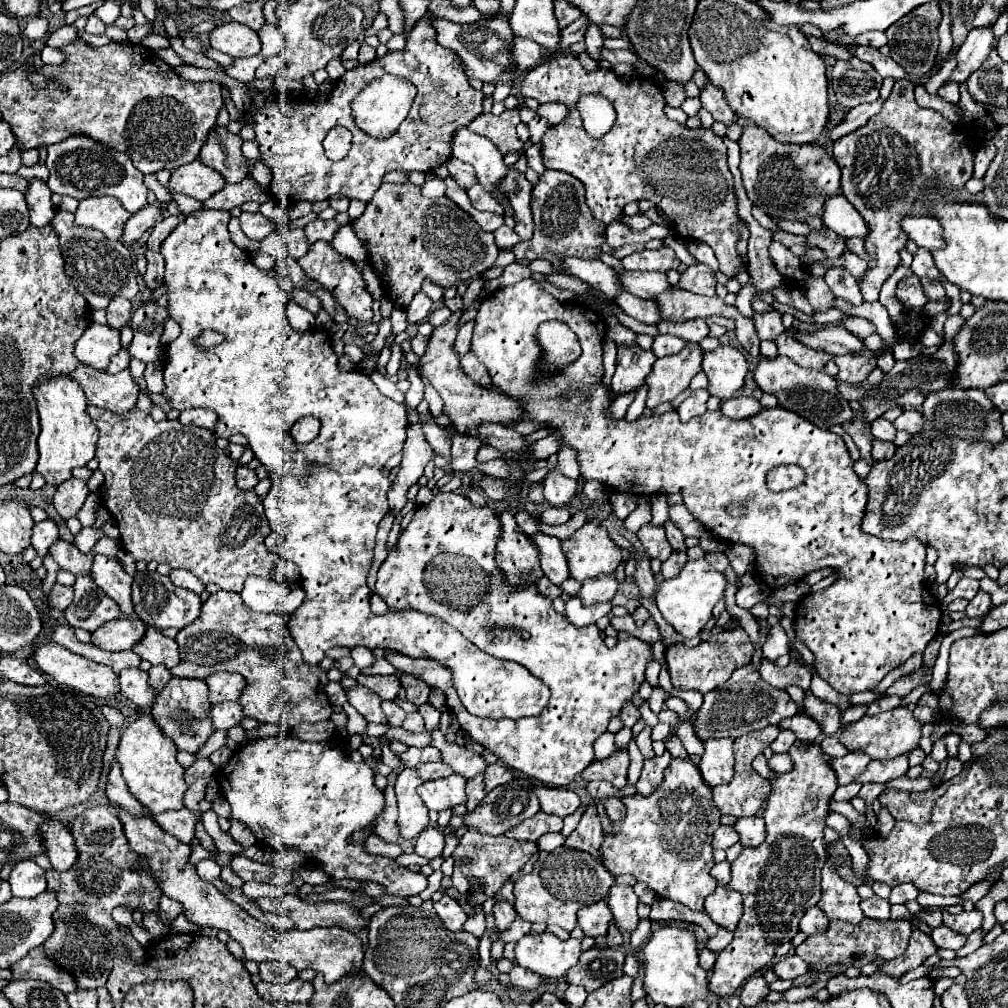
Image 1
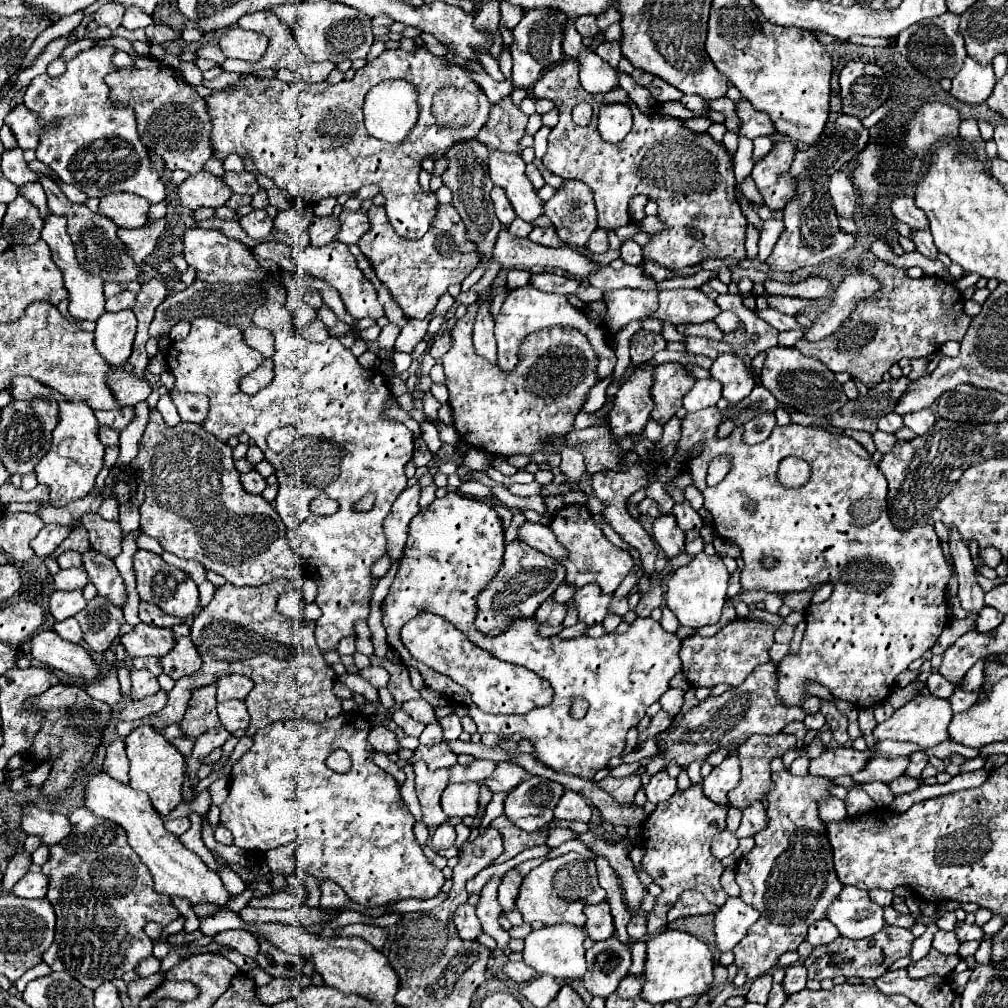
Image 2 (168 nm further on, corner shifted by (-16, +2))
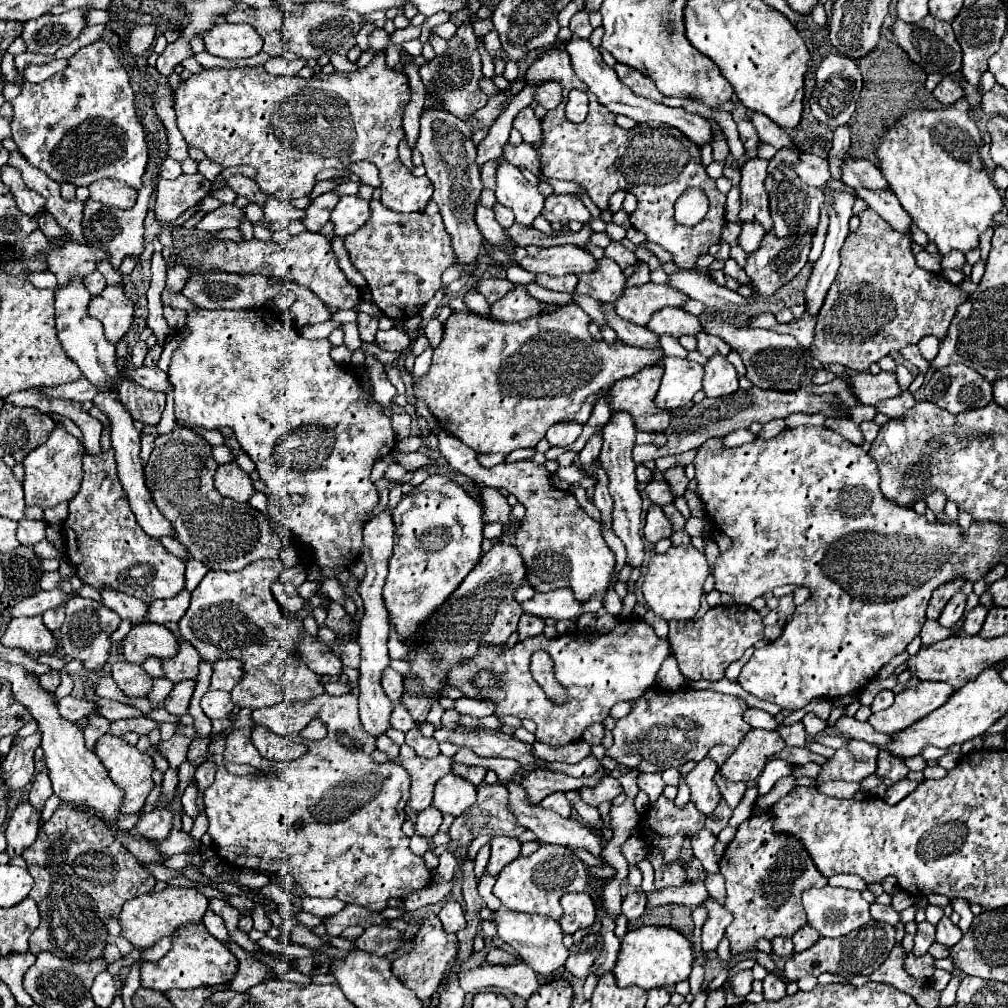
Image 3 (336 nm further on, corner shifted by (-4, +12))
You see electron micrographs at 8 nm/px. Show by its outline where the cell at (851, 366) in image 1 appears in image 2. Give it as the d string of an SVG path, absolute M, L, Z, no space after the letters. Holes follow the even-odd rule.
M870 251L860 255L858 269L872 273L872 277L880 281L880 291L860 301L840 331L816 343L800 339L796 347L804 355L820 359L834 373L846 371L866 385L876 385L882 381L882 375L902 357L926 357L936 353L942 343L962 341L966 335L972 317L964 313L964 297L952 283L946 283L940 277L910 279L906 269L886 263L874 257Z

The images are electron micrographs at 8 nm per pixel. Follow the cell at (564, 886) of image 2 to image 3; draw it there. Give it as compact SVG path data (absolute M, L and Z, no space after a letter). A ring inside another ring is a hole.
M542 845L530 857L518 857L510 865L506 865L494 885L494 895L502 901L504 907L518 913L536 913L548 915L552 919L562 917L560 897L564 893L578 893L584 891L588 885L588 871L580 857L576 857L564 845Z

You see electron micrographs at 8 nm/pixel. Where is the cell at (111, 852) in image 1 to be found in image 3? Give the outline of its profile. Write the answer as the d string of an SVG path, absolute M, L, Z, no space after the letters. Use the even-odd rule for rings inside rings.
M62 803L50 821L46 821L36 841L22 853L28 863L30 875L34 879L34 887L30 897L38 903L40 911L40 927L30 935L30 953L38 955L40 951L48 951L58 959L76 961L76 963L92 963L102 957L102 951L108 943L108 923L110 919L118 919L122 907L128 899L134 899L144 893L152 893L156 879L154 875L142 867L122 845L116 841L106 827L106 823L94 813L74 809L68 803Z

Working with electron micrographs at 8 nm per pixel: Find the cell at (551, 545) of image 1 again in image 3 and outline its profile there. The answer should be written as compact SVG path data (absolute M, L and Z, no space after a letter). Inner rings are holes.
M478 485L478 489L480 489L480 497L482 497L482 507L484 507L484 523L498 521L500 525L508 525L512 507L508 505L506 497L502 497L498 493L498 489L490 489L484 485Z

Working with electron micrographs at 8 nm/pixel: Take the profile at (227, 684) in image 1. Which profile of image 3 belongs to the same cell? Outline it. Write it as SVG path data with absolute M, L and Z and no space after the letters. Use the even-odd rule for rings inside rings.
M220 659L214 663L214 675L212 675L210 689L232 691L234 685L240 681L240 677L242 677L242 671L236 659Z

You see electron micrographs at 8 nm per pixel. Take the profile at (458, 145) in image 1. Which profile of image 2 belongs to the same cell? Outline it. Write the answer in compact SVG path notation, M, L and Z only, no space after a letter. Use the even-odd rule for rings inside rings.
M490 151L490 177L506 191L516 217L532 223L542 213L544 201L526 177L526 163L518 153Z

